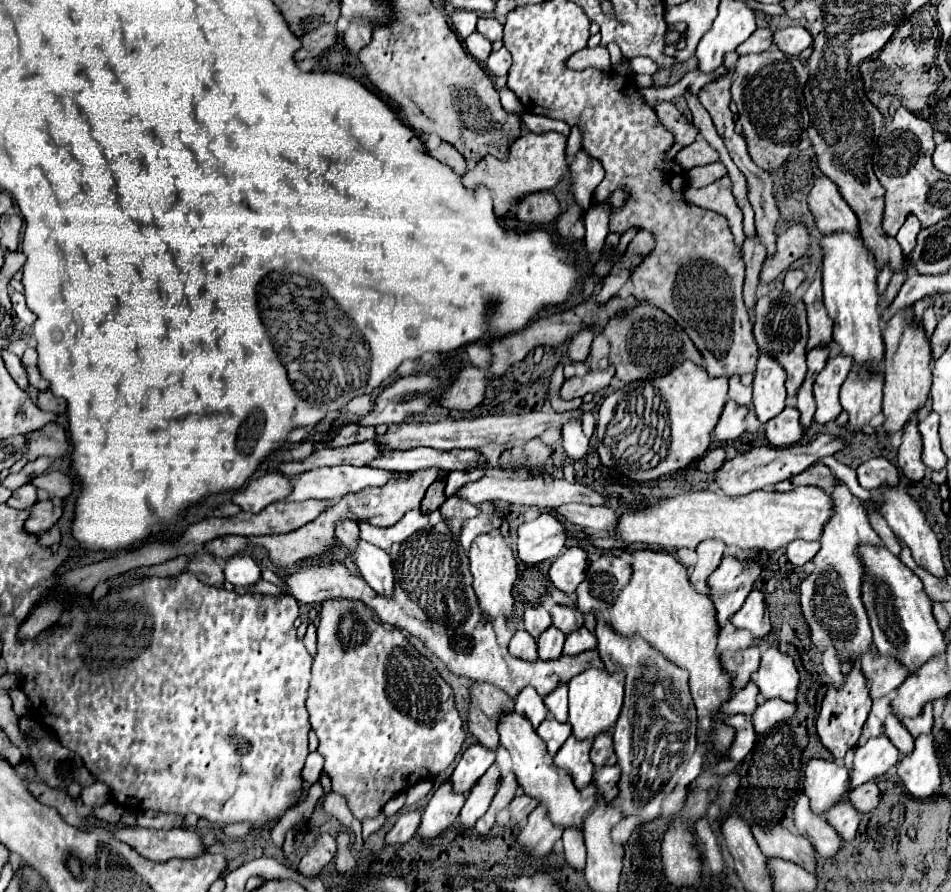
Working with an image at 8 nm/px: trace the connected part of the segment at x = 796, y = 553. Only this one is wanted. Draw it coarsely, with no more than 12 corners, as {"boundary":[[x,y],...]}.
{"boundary":[[796,539],[786,547],[792,565],[804,565],[818,553],[818,541]]}

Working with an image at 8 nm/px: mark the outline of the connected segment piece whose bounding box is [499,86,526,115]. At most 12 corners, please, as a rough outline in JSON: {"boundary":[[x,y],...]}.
{"boundary":[[507,86],[499,91],[503,108],[508,113],[522,115],[526,107]]}

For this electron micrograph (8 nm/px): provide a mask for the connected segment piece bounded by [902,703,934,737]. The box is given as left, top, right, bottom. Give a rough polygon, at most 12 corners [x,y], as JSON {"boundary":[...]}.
{"boundary":[[926,703],[914,719],[904,717],[914,737],[932,733],[932,703]]}

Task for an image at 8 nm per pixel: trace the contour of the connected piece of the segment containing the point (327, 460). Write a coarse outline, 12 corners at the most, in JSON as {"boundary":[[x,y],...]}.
{"boundary":[[376,439],[338,449],[324,447],[304,461],[282,463],[294,477],[324,465],[368,465],[388,449]]}

